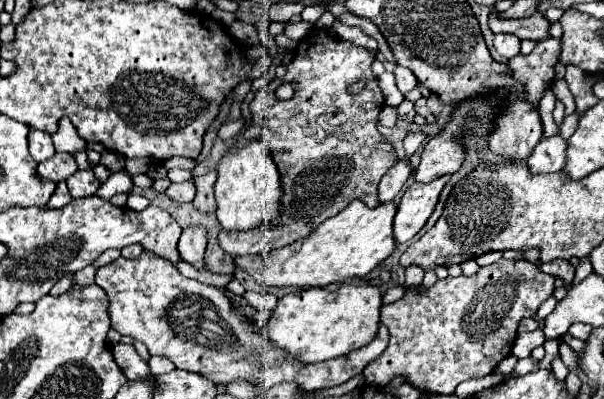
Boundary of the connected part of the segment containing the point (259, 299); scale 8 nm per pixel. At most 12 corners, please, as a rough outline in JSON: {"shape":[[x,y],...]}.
{"shape":[[247,291],[243,297],[263,317],[269,317],[277,297]]}

